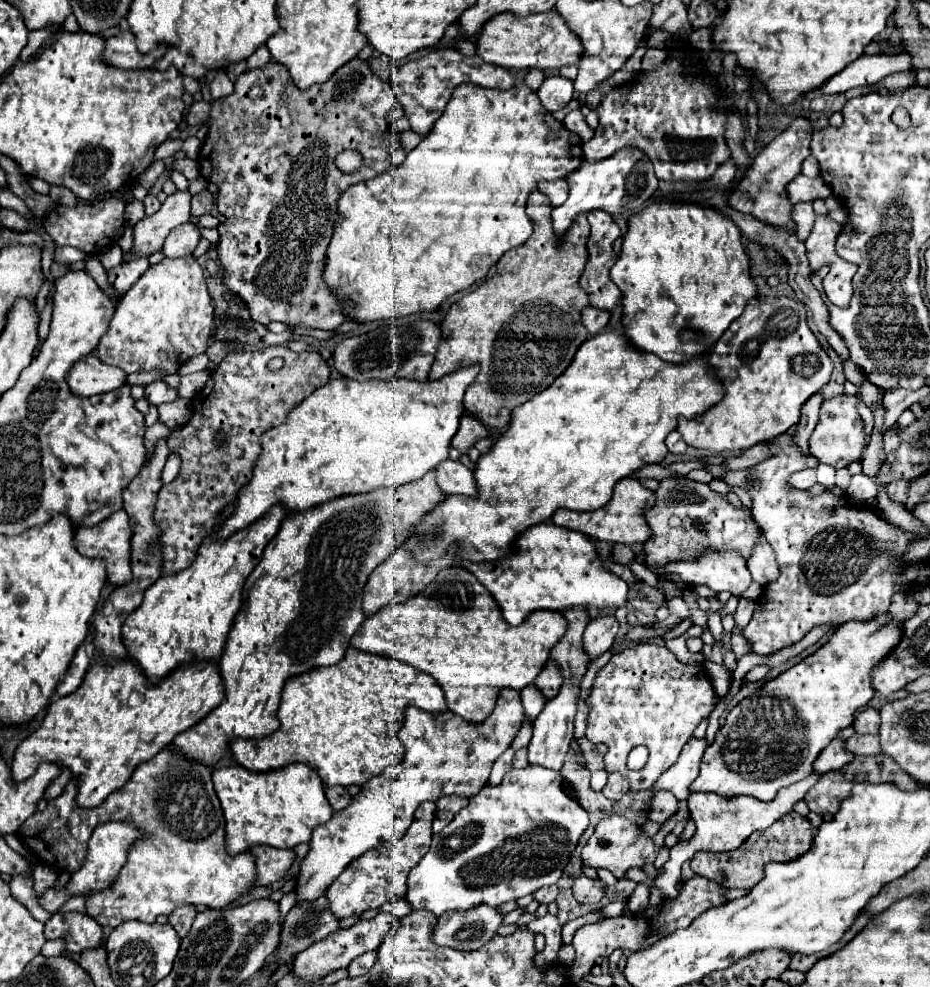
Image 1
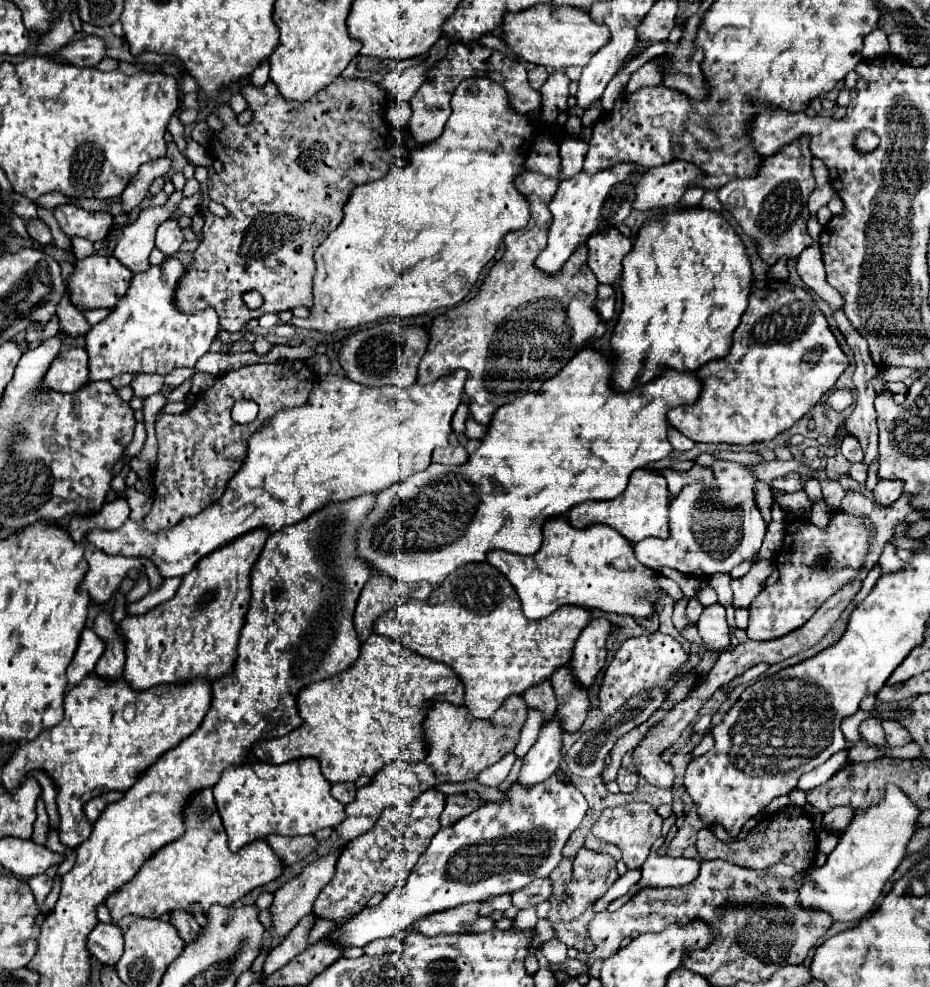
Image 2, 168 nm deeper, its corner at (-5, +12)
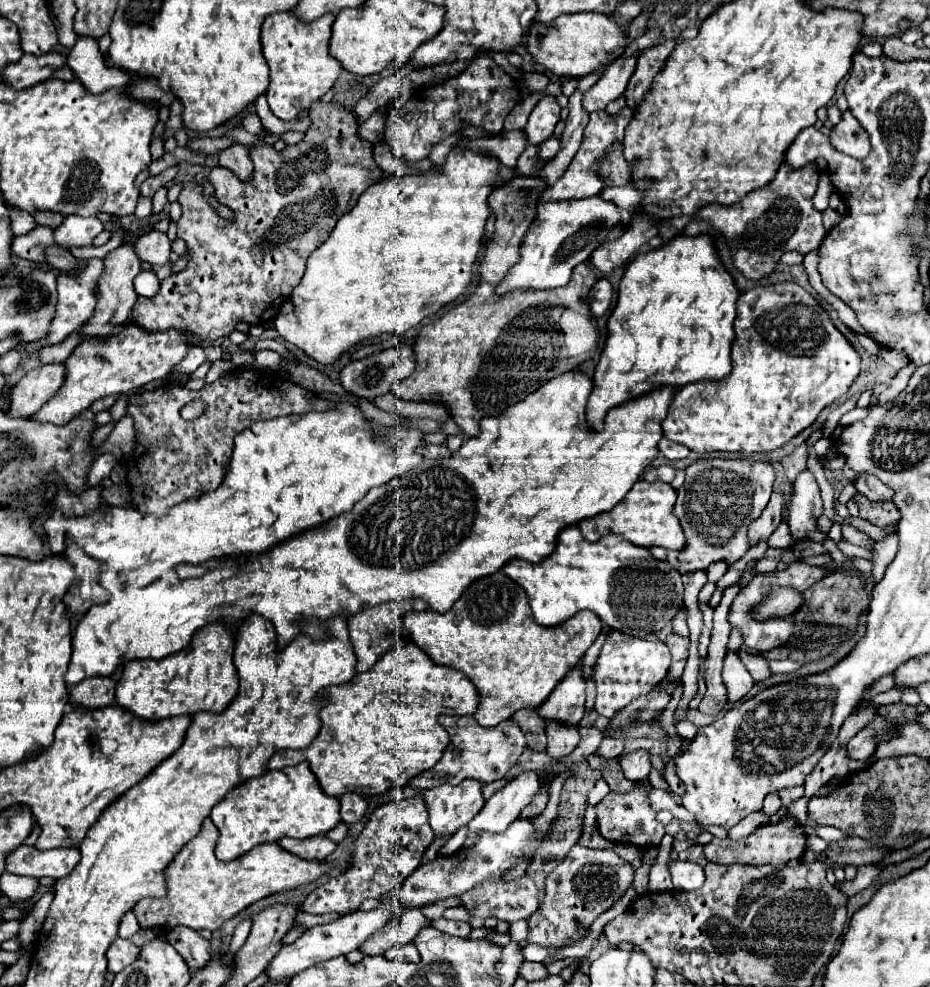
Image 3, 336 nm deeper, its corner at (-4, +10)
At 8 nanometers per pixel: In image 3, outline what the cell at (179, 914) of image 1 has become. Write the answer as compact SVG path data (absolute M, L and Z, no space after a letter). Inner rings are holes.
M182 925L178 929L172 929L168 933L168 941L184 957L184 961L190 967L190 971L200 969L210 959L210 951L212 951L210 949L210 941L202 939L198 935L198 931L192 931L190 927Z

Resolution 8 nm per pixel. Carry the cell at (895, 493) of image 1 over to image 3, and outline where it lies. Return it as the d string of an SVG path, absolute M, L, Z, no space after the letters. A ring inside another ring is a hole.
M856 495L856 499L860 505L860 517L870 521L872 525L888 527L900 521L900 511L892 501L868 501L862 499L862 495Z

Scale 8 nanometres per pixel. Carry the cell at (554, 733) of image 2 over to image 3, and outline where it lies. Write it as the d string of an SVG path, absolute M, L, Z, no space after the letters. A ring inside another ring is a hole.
M524 771L516 779L508 781L500 791L496 791L482 811L468 823L470 833L466 837L466 847L474 845L478 831L492 831L500 833L504 831L518 815L520 811L536 797L536 793L542 789L542 777L538 771Z

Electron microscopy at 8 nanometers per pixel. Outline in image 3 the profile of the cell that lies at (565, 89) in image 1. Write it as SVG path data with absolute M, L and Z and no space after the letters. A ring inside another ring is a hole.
M544 95L536 103L536 107L532 109L532 113L528 117L528 125L524 127L524 131L528 135L528 141L532 145L538 145L538 143L546 141L552 135L558 121L560 121L560 105L558 105L556 97L554 95Z

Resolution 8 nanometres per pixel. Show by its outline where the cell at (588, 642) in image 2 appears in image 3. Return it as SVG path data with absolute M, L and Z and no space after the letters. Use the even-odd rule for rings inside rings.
M582 665L550 693L546 705L540 705L540 715L546 719L556 719L562 723L578 725L584 715L584 701L586 701L586 679L582 677Z

